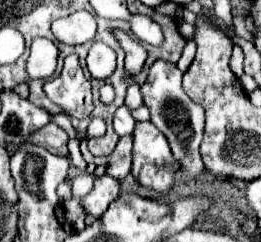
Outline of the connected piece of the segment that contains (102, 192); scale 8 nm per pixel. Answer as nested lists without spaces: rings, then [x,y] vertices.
[[[105,174],[101,178],[95,178],[91,192],[85,198],[81,198],[81,206],[89,216],[99,218],[103,216],[107,206],[117,198],[117,194],[119,194],[119,182]]]

